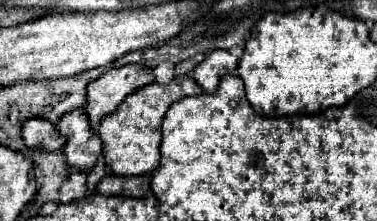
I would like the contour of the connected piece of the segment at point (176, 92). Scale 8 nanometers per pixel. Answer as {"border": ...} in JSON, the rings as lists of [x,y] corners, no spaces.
{"border":[[[175,76],[169,84],[161,86],[157,82],[143,86],[129,94],[115,112],[107,114],[99,126],[99,138],[103,140],[105,164],[119,176],[141,176],[151,174],[159,166],[159,144],[161,144],[161,124],[169,106],[185,96],[201,94],[201,86],[193,82],[191,76]]]}

